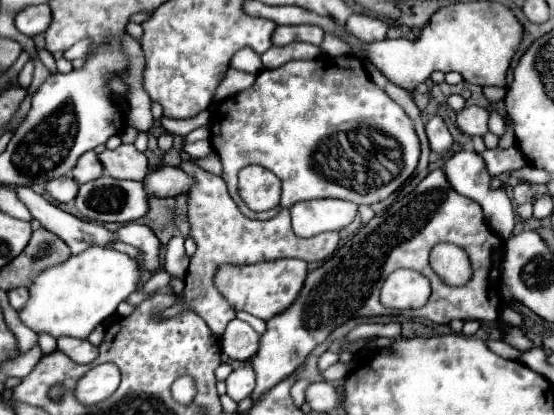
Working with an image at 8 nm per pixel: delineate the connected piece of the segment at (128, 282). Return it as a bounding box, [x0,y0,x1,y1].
[19,246,141,338]

